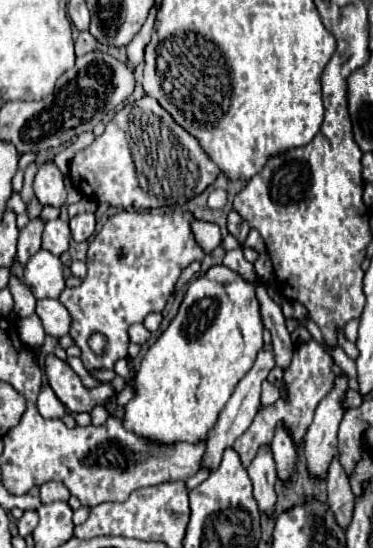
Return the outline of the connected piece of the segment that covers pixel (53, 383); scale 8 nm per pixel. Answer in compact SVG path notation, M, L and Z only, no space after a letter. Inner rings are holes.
M54 353L46 357L44 369L48 375L48 383L54 389L56 397L74 415L82 411L92 411L94 405L104 405L114 395L108 383L102 383L96 389L86 389L80 377L70 369L70 365L60 361Z

